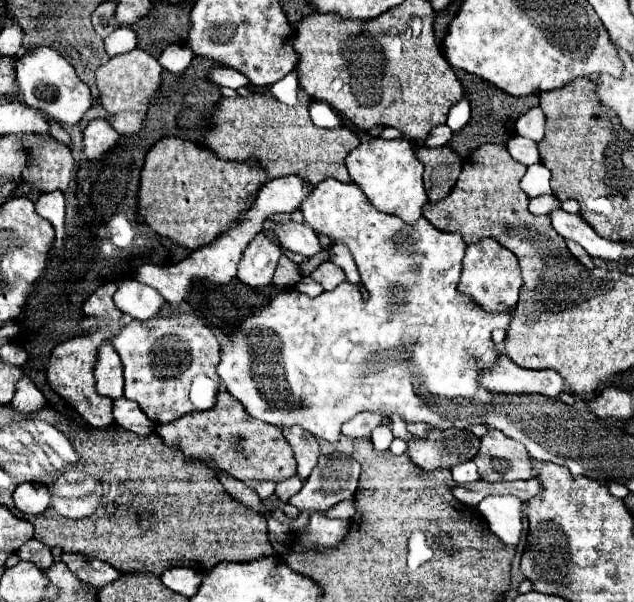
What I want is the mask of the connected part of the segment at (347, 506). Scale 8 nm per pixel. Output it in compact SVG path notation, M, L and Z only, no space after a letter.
M347 499L343 503L337 503L335 507L331 507L325 515L331 515L331 517L339 517L339 519L351 519L355 513L355 507L353 507L353 499Z

